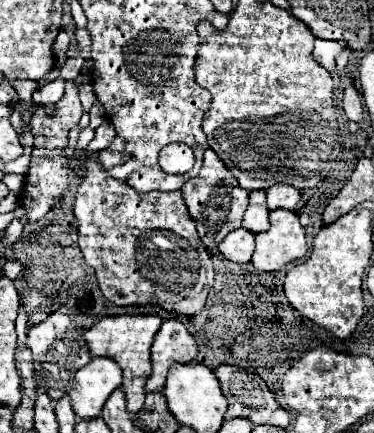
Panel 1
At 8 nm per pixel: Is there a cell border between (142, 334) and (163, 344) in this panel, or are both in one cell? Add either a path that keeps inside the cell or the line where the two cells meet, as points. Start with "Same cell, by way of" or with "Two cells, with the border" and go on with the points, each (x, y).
Two cells, with the border (147, 393), (145, 385), (150, 374), (152, 374), (151, 347), (154, 336), (161, 328), (163, 321)

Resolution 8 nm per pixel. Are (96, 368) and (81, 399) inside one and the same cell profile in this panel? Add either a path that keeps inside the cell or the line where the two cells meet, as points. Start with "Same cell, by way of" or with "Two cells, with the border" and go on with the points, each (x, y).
Same cell, by way of (97, 385)

